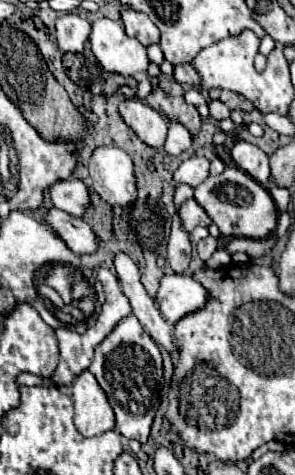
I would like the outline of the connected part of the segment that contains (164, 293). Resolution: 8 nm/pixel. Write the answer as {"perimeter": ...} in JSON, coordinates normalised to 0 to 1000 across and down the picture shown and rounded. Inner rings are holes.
{"perimeter":[[[556,579],[529,617],[529,642],[563,676],[597,680],[631,659],[671,655],[698,642],[705,613],[631,579]]]}

